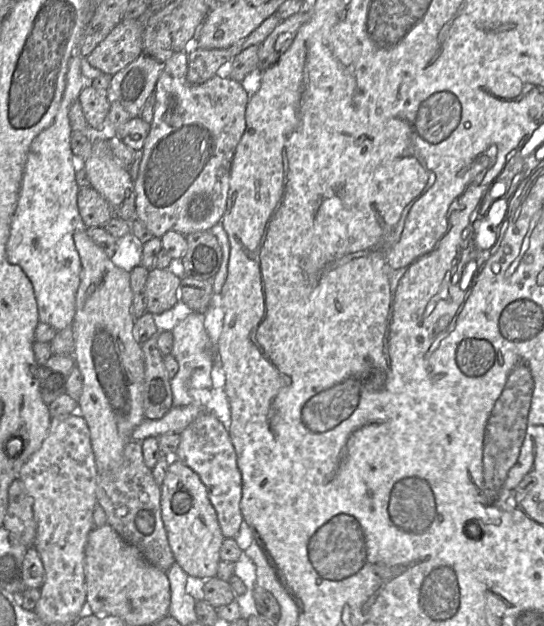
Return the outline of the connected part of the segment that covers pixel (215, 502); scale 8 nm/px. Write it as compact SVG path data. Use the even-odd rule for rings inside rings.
M206 413L198 416L180 433L180 443L176 456L172 458L177 458L198 474L207 489L210 502L217 513L218 522L224 538L235 537L244 520L240 508L242 476L237 466L237 456L228 429L213 414Z

